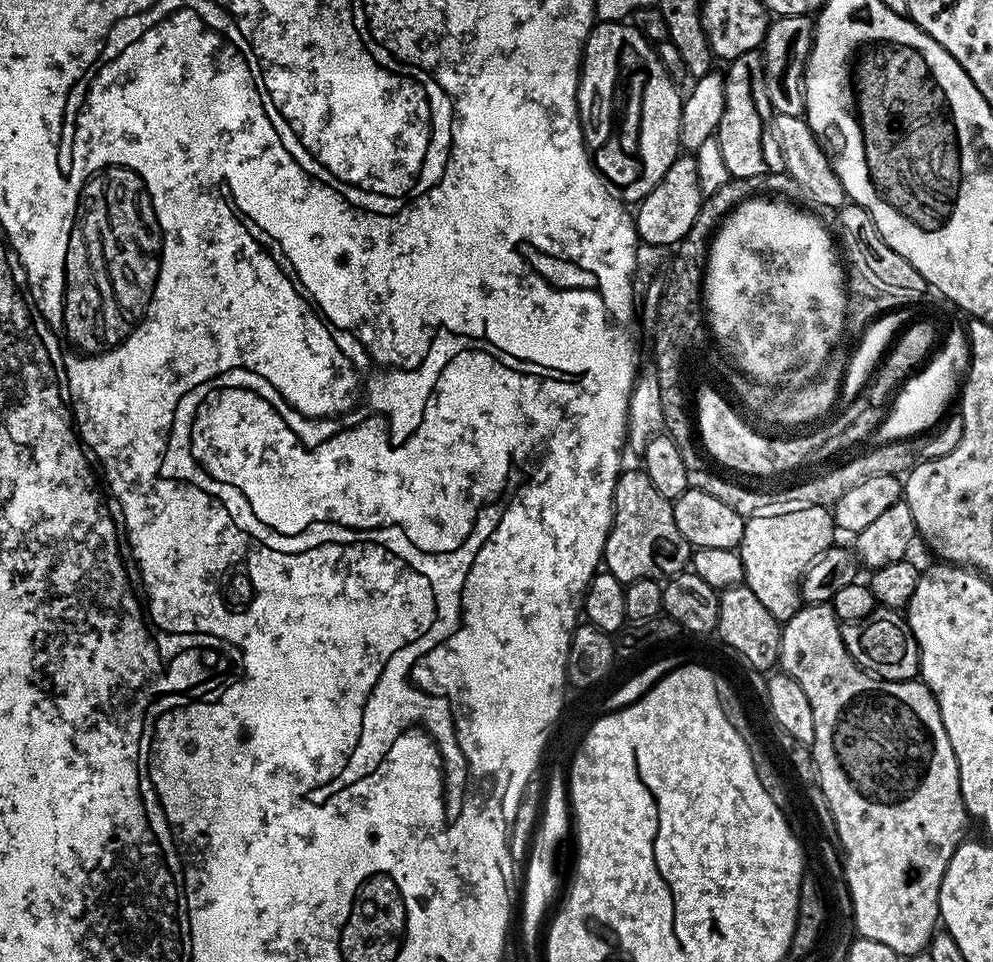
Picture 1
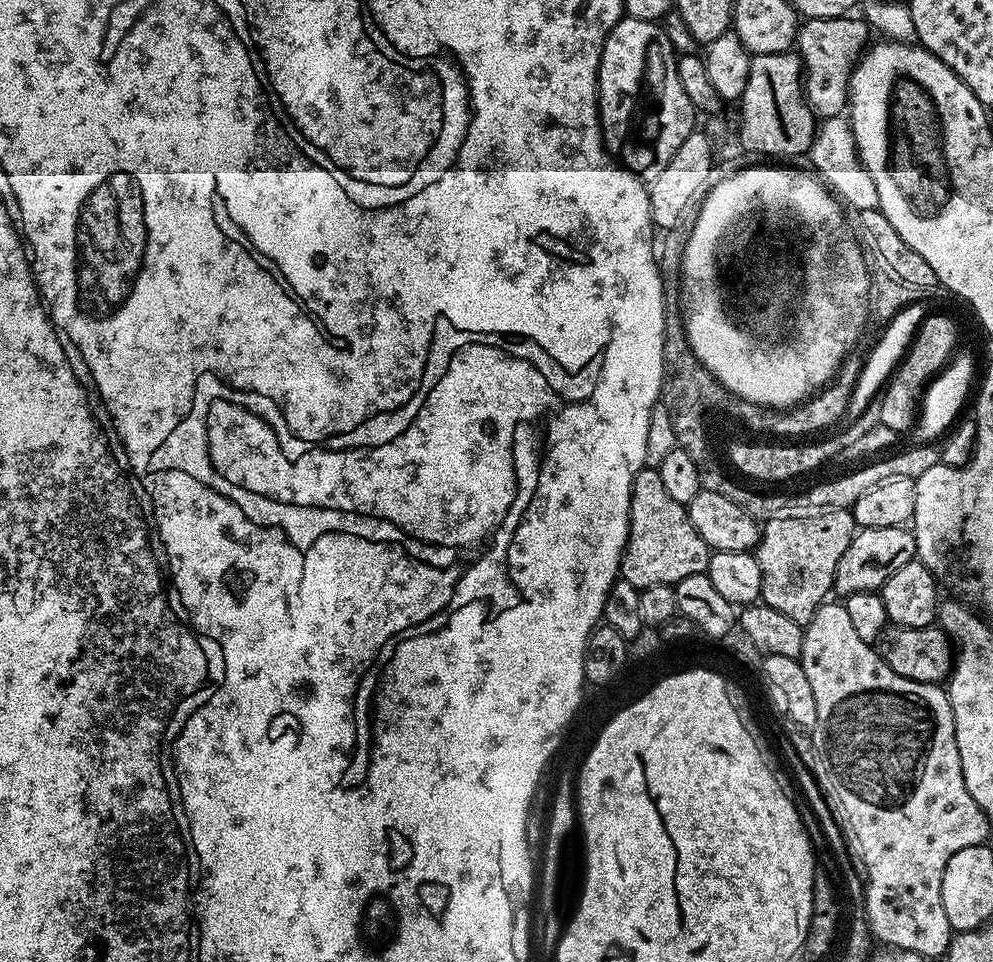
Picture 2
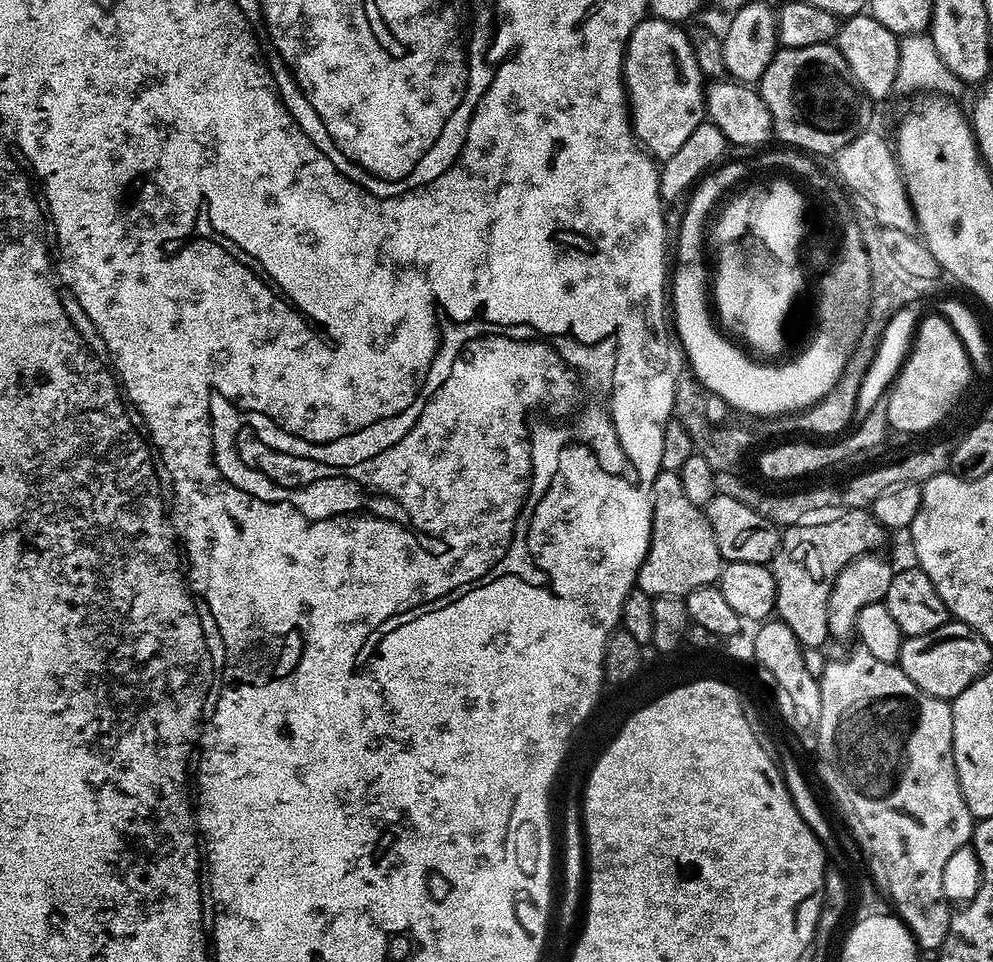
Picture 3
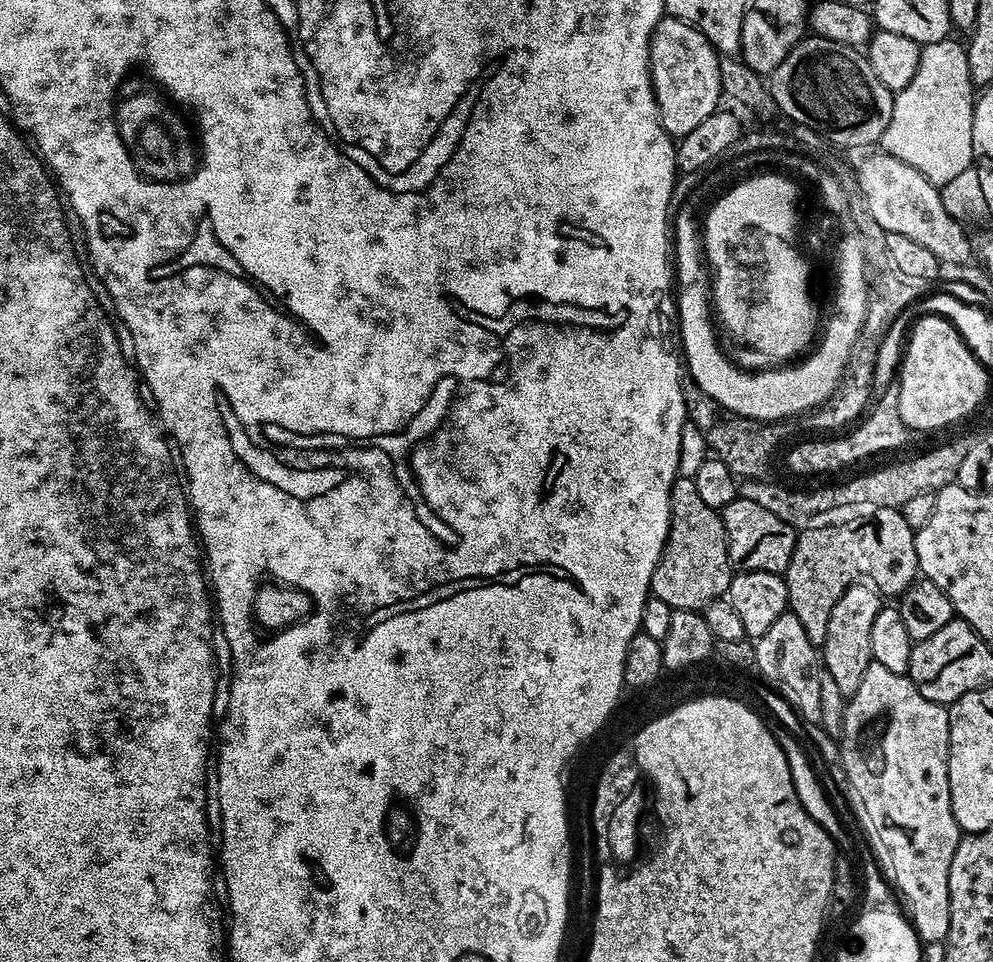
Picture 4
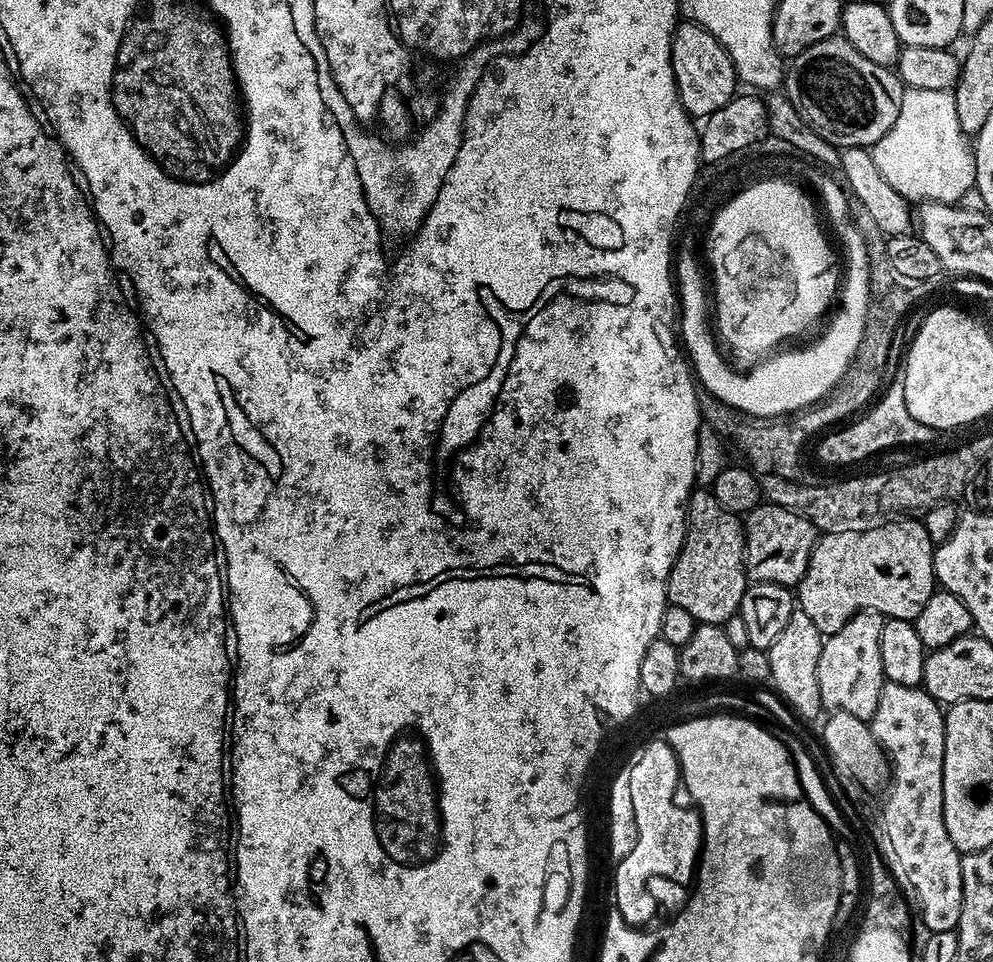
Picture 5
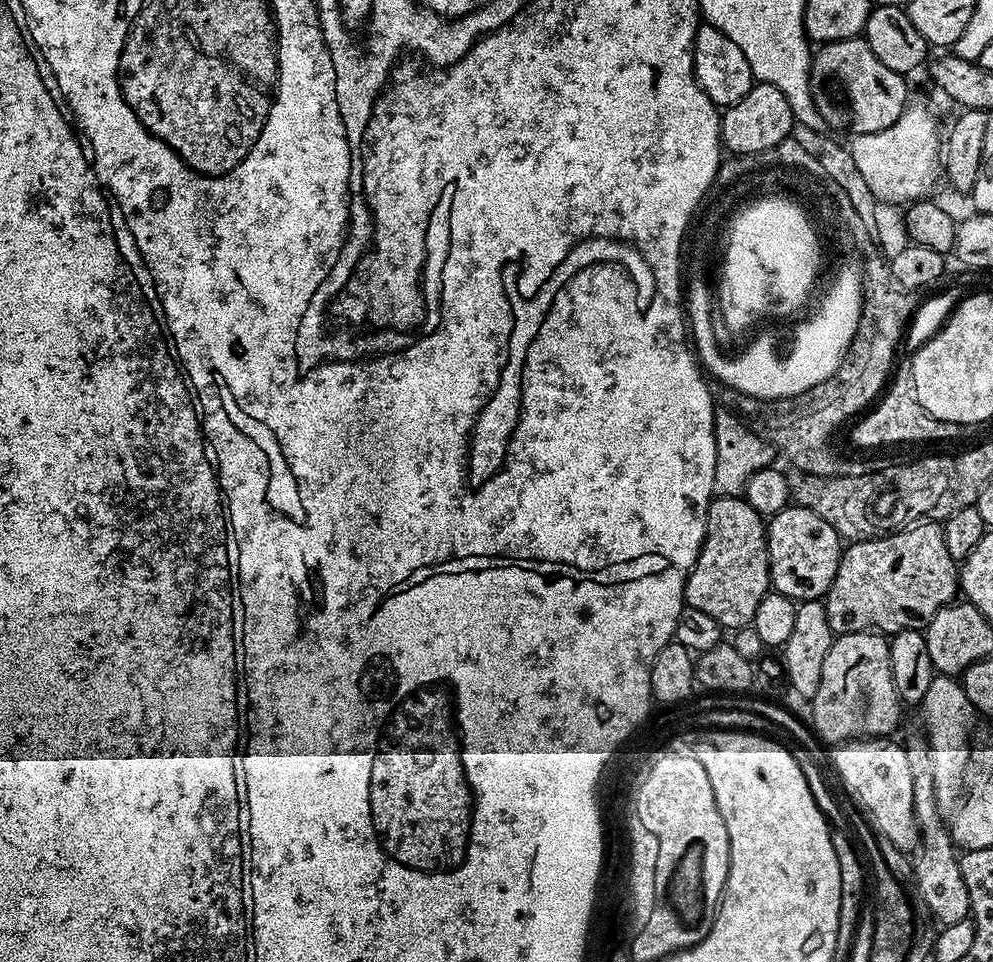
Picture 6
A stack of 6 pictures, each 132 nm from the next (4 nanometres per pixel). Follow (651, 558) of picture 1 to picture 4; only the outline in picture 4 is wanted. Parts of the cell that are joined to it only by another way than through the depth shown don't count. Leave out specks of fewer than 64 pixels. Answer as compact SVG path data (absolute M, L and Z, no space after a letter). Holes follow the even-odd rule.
M677 475L670 490L670 510L668 537L652 575L651 595L662 598L673 610L702 610L727 593L734 575L728 560L724 518L717 509L702 502L690 476Z

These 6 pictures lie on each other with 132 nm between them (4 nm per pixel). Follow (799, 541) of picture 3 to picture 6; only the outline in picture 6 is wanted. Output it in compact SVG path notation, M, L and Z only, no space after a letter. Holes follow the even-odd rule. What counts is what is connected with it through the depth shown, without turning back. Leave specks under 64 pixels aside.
M917 522L887 536L849 543L840 553L838 574L823 601L830 630L836 636L869 630L895 634L907 628L923 629L932 621L934 614L938 614L938 610L957 599L959 592L958 561L950 558L950 550L946 550L943 527L936 522Z

